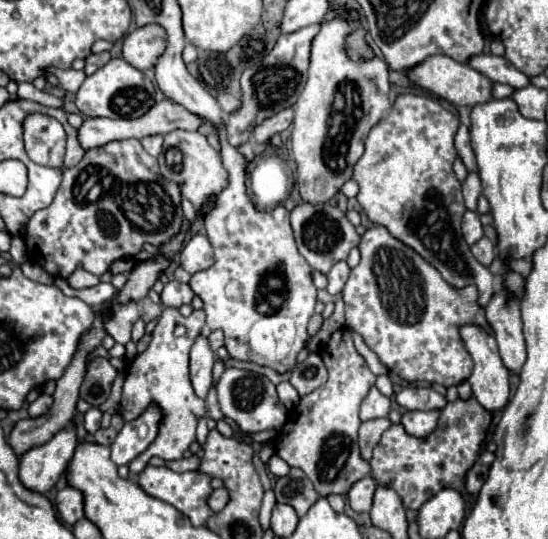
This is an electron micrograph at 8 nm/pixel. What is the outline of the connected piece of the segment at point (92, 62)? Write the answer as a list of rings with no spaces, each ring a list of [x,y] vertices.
[[[109,53],[89,55],[89,57],[85,59],[85,73],[87,73],[87,75],[93,75],[93,73],[95,73],[99,67],[103,67],[109,59],[111,59],[111,57],[109,57]]]

